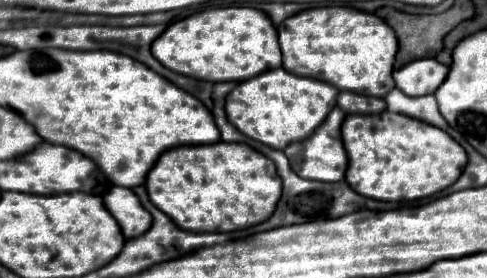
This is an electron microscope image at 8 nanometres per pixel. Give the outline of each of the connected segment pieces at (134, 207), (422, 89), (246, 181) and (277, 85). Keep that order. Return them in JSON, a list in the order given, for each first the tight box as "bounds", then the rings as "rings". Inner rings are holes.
[{"bounds":[104,186,152,238],"rings":[[[114,186],[110,190],[110,198],[108,198],[108,194],[104,196],[104,204],[106,204],[108,212],[112,212],[112,216],[116,216],[126,238],[140,236],[146,230],[150,230],[152,216],[148,210],[144,210],[144,206],[140,204],[140,200],[136,198],[136,194],[130,188]]]},{"bounds":[394,58,448,96],"rings":[[[434,58],[412,60],[394,72],[394,82],[396,88],[406,96],[428,96],[434,94],[436,88],[440,88],[440,84],[448,76],[448,70],[448,66],[440,64]]]},{"bounds":[146,142,282,232],"rings":[[[216,142],[208,146],[180,146],[172,152],[164,152],[156,162],[156,168],[148,172],[146,190],[152,204],[170,216],[182,230],[190,232],[234,232],[248,226],[256,226],[276,210],[282,196],[282,180],[276,174],[276,166],[270,158],[256,152],[248,144]]]},{"bounds":[226,68,338,150],"rings":[[[284,68],[268,70],[246,82],[240,82],[226,98],[228,120],[248,138],[270,148],[284,150],[288,144],[306,140],[336,106],[338,88],[314,78],[300,78]]]}]

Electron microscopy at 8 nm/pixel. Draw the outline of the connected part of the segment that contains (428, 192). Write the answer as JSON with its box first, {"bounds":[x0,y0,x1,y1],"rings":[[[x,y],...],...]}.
{"bounds":[342,110,468,202],"rings":[[[388,110],[372,116],[346,116],[342,122],[342,140],[348,154],[346,182],[358,194],[384,202],[434,196],[460,178],[468,160],[464,148],[444,130]]]}

